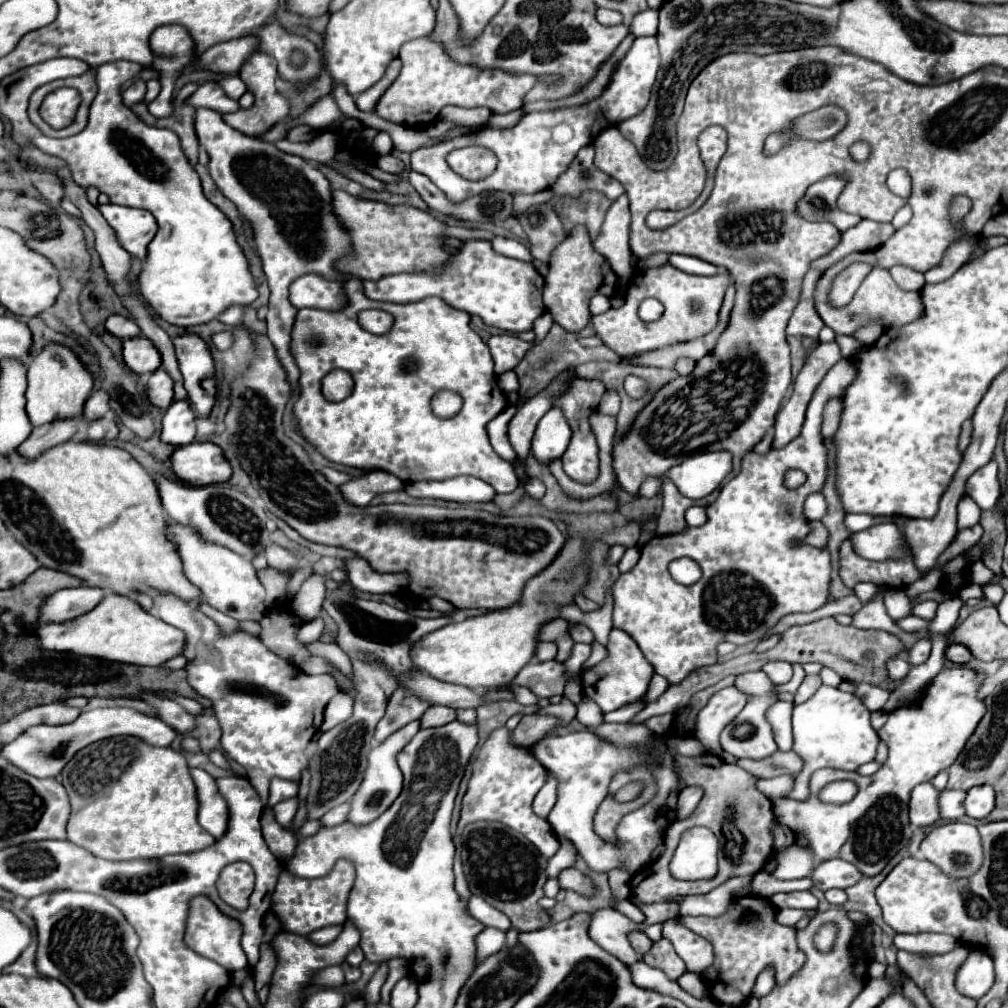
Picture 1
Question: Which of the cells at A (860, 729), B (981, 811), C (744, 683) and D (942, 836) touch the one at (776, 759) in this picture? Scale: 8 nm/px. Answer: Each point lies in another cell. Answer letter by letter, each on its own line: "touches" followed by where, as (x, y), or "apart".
A: touches (800, 756)
B: apart
C: touches (758, 759)
D: apart

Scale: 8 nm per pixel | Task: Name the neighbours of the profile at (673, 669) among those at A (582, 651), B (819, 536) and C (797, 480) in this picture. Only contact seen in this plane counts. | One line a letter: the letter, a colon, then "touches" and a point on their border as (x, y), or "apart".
A: apart
B: touches (815, 546)
C: touches (796, 487)

